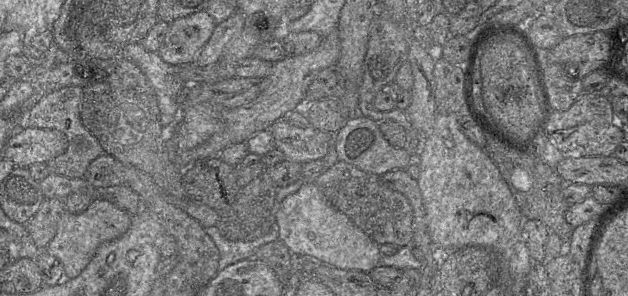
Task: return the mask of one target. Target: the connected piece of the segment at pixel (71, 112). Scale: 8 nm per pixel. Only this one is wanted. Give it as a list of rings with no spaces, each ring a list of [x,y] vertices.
[[[79,86],[53,91],[44,95],[29,113],[25,113],[27,126],[56,129],[64,133],[68,139],[68,147],[65,152],[47,163],[52,174],[68,178],[84,178],[89,165],[105,153],[99,140],[82,122],[81,103],[83,95],[84,90]]]

